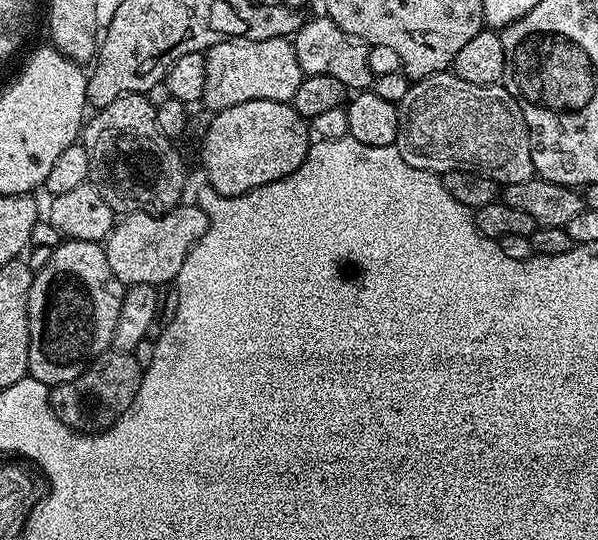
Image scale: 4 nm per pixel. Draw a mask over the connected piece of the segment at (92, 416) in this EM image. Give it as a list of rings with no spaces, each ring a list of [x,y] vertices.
[[[109,350],[89,364],[88,369],[78,378],[51,389],[52,409],[58,419],[68,428],[81,434],[99,434],[112,427],[130,410],[138,394],[142,370],[134,362],[132,353]]]

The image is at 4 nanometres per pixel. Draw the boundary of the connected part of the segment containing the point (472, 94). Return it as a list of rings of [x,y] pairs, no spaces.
[[[451,71],[440,72],[436,76],[427,76],[425,80],[415,81],[409,87],[406,98],[402,98],[398,107],[400,109],[400,121],[398,122],[398,138],[394,146],[400,151],[402,158],[406,162],[410,162],[410,166],[437,174],[443,174],[450,170],[470,170],[490,177],[500,186],[525,182],[525,180],[534,176],[534,162],[530,158],[530,134],[526,126],[526,118],[522,118],[522,110],[518,106],[518,102],[508,93],[508,89],[504,87],[503,83],[491,84],[490,86],[474,86],[474,82],[462,82],[462,78],[453,76]]]

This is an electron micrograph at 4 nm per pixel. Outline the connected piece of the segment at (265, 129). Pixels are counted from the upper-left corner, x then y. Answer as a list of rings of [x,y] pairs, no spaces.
[[[255,100],[230,106],[211,117],[200,148],[207,187],[223,196],[241,196],[258,186],[278,182],[298,166],[308,153],[310,128],[291,103]]]

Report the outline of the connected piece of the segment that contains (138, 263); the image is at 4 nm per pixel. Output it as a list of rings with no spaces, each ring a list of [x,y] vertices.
[[[184,202],[169,212],[151,216],[149,212],[129,212],[115,221],[112,232],[107,238],[104,253],[118,278],[126,286],[129,284],[155,284],[168,286],[173,283],[186,262],[193,246],[206,234],[208,219],[195,203]]]

